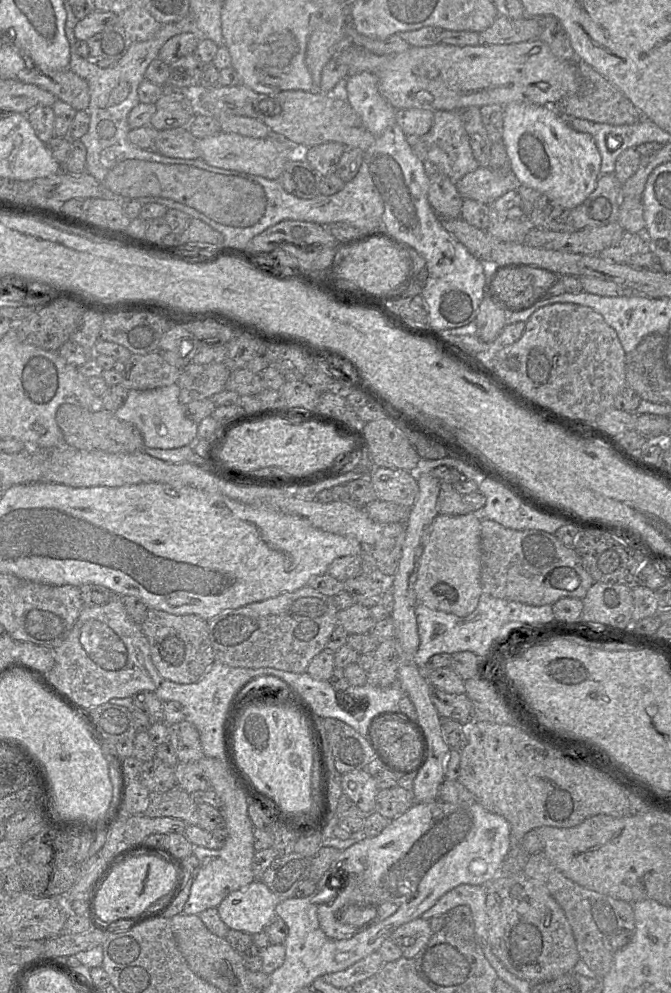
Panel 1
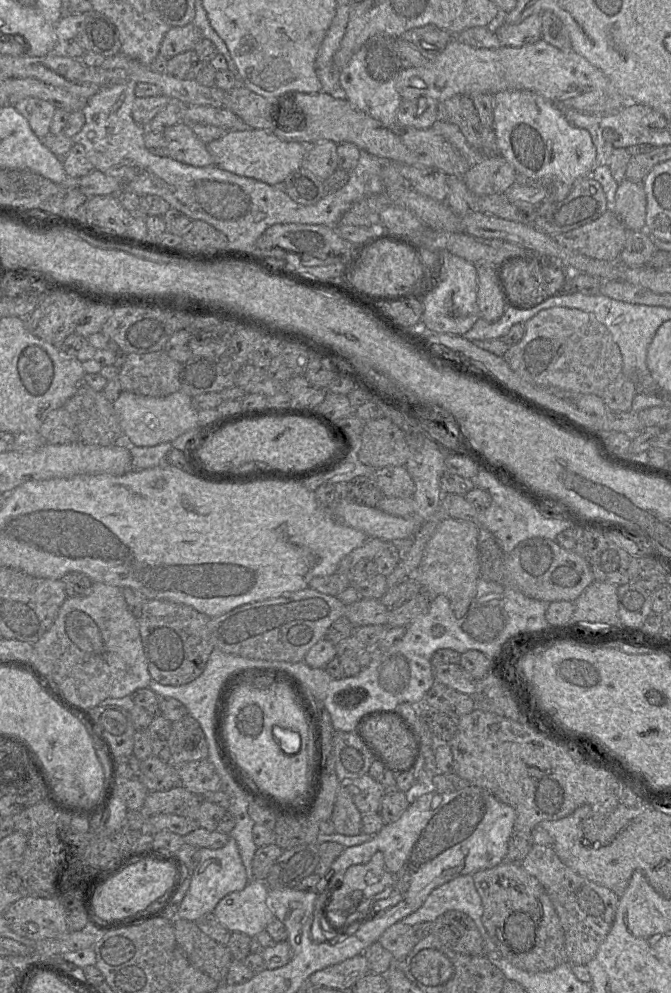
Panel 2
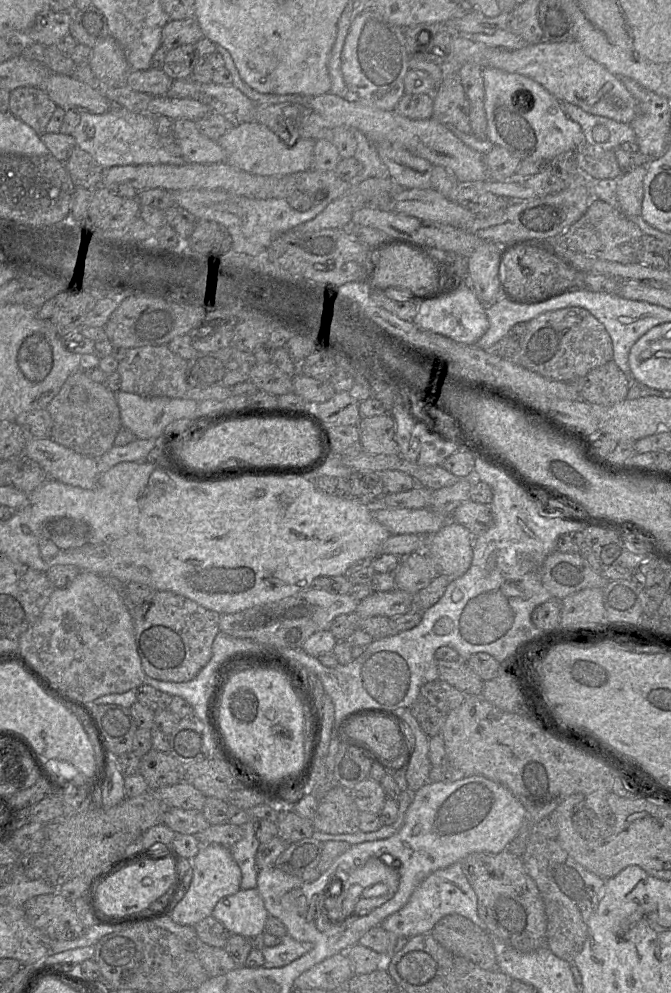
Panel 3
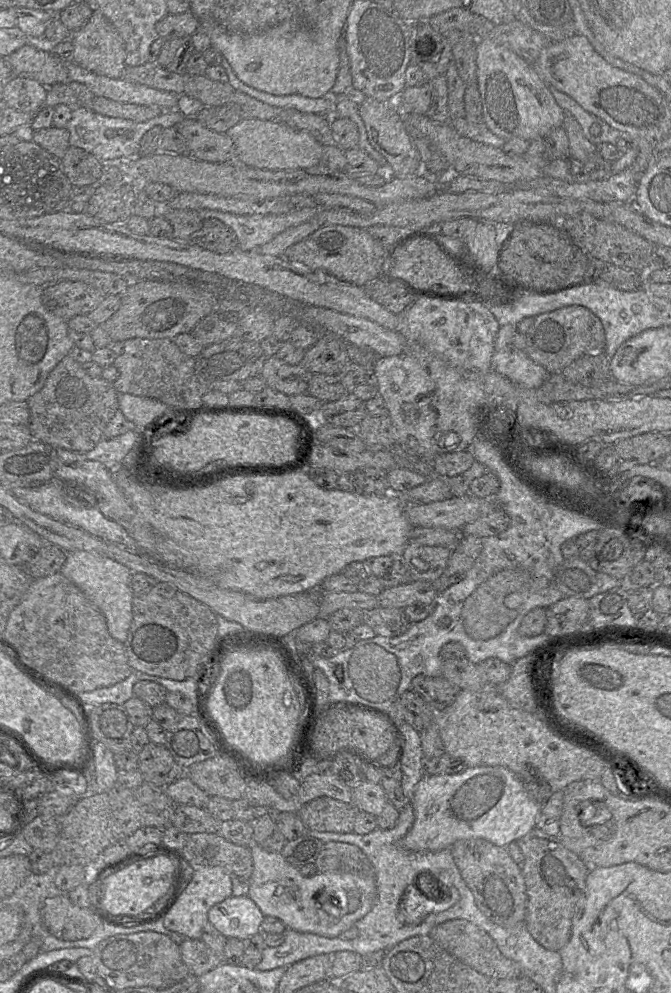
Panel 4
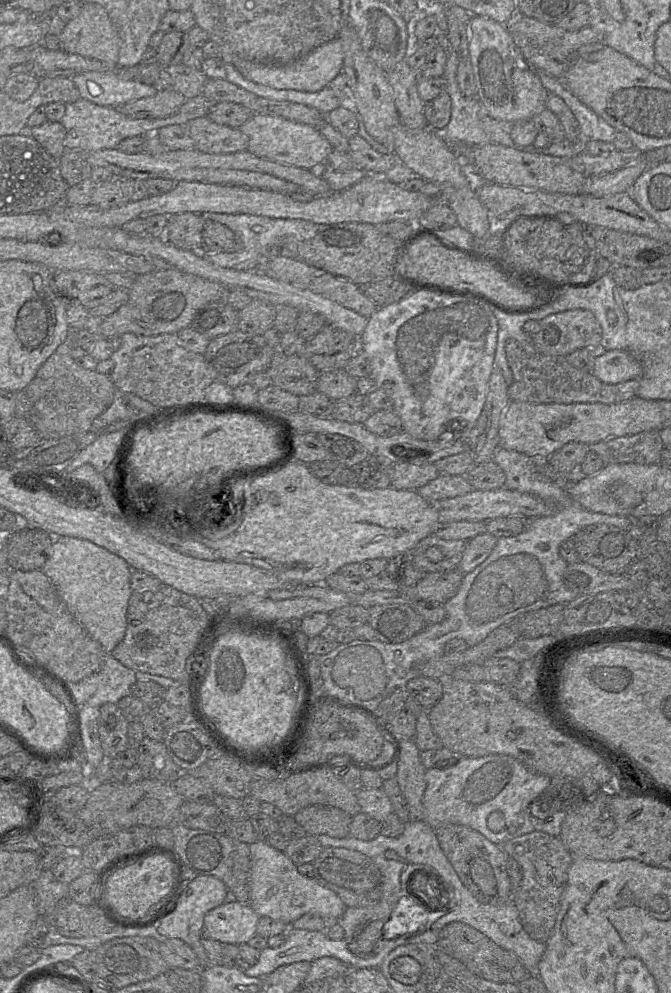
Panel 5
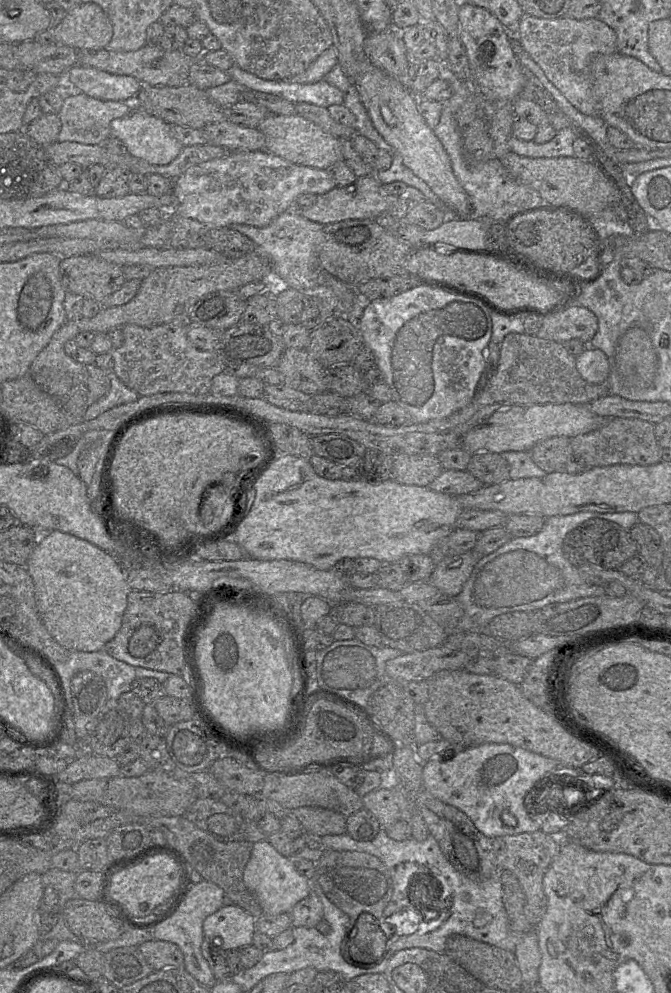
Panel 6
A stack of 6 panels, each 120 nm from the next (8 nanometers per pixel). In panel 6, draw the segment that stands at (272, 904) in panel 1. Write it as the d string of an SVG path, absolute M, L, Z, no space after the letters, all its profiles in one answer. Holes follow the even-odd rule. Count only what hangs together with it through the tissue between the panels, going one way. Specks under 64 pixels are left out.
M223 905L204 920L204 938L217 949L230 951L244 948L252 945L255 919L238 905Z

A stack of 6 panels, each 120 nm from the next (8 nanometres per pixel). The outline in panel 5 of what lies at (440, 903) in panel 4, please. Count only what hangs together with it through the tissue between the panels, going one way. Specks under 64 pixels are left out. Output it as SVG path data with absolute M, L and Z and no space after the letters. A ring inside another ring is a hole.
M411 881L411 893L409 895L404 895L402 893L402 890L400 889L400 896L394 904L394 907L392 908L390 916L387 920L376 920L385 921L385 939L390 940L398 936L404 935L406 933L415 933L418 930L425 930L429 928L434 921L436 921L438 918L442 917L447 913L447 908L443 908L438 911L426 909L426 907L421 903L421 901L418 898L416 898L416 894L418 894L419 891L421 891L421 893L424 893L422 890L419 890L419 887L416 883L417 882L415 882L417 889L413 885L413 881Z

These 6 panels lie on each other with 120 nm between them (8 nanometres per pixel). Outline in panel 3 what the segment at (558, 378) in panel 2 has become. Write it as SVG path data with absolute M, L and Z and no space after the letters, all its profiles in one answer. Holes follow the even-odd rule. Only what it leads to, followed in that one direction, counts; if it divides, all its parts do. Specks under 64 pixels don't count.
M580 307L563 308L537 316L527 323L526 335L518 340L520 350L515 361L531 371L557 381L575 381L593 368L613 360L612 340L605 327L589 311Z

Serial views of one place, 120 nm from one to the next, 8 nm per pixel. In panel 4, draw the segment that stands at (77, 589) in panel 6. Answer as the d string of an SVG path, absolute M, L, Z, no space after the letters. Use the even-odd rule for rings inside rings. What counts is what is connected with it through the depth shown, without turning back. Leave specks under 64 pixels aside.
M66 551L67 558L60 573L72 581L104 615L110 635L124 643L129 635L133 617L134 592L131 570L112 559L87 551Z

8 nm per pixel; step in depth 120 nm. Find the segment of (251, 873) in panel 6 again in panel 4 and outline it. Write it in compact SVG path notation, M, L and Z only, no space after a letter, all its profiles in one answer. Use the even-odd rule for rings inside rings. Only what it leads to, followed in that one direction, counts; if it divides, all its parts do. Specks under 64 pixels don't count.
M252 844L249 846L251 848L251 854L252 854L252 861L253 861L253 872L250 878L249 882L249 890L248 890L248 896L257 904L257 906L260 908L261 912L264 916L271 916L279 919L282 921L287 929L292 929L298 932L305 932L305 933L314 933L325 937L340 937L340 935L351 928L357 921L362 919L364 916L366 916L372 907L374 906L376 902L377 897L377 886L376 886L376 880L373 876L373 867L372 867L372 874L368 873L357 873L357 872L343 872L343 871L332 871L332 872L325 872L325 873L318 873L317 875L313 877L305 877L301 874L299 868L291 865L289 862L287 862L284 857L281 855L281 853L278 852L269 852L265 850L260 844ZM326 891L330 894L330 910L336 911L336 915L330 915L325 910L323 910L322 905L318 902L318 895L322 892Z

